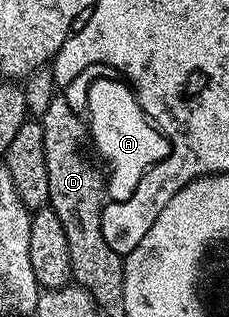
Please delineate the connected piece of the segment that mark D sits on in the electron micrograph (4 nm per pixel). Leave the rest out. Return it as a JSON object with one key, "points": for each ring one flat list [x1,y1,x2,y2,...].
{"points":[[63,97,50,101,50,109,42,116,46,145,46,177,50,177,49,204,58,213,62,229,66,229,66,245,70,245,73,280,86,287,98,301,123,300,124,261,106,245,102,209,106,202,106,175,97,150,92,146,92,133,85,116,80,115]]}

